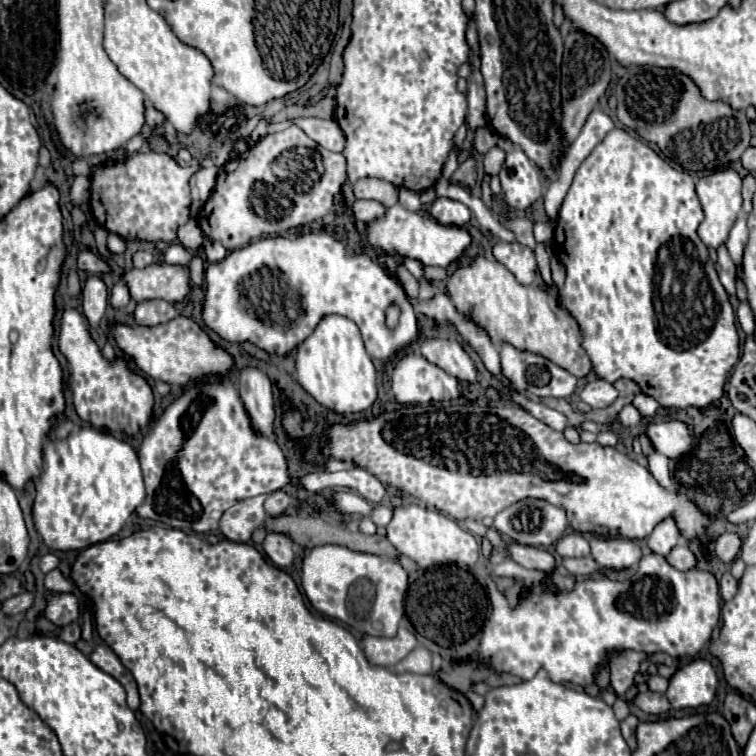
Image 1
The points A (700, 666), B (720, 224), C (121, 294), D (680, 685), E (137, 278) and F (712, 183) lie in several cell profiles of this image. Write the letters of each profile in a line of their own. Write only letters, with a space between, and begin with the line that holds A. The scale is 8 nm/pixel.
A D
B F
C
E

